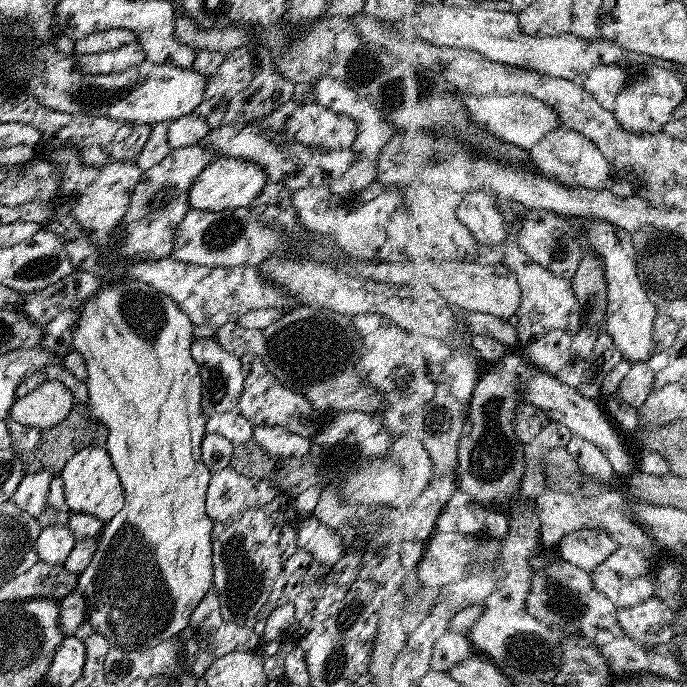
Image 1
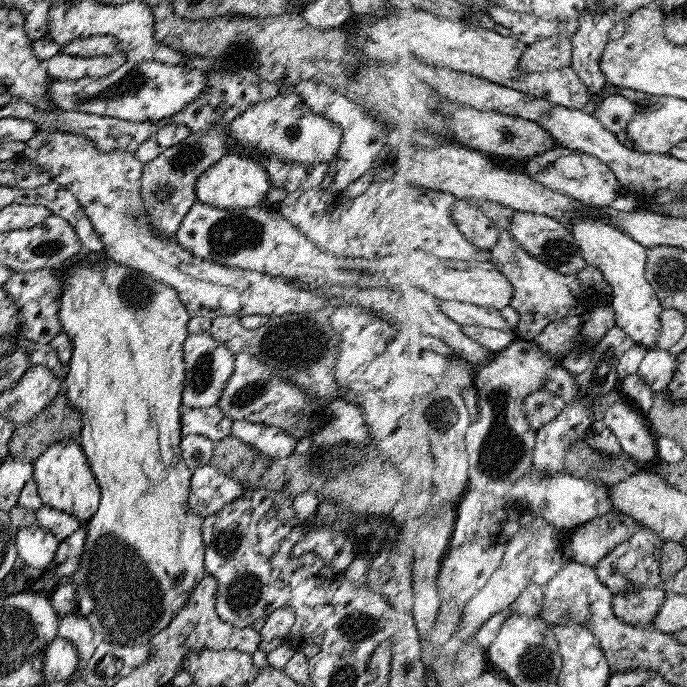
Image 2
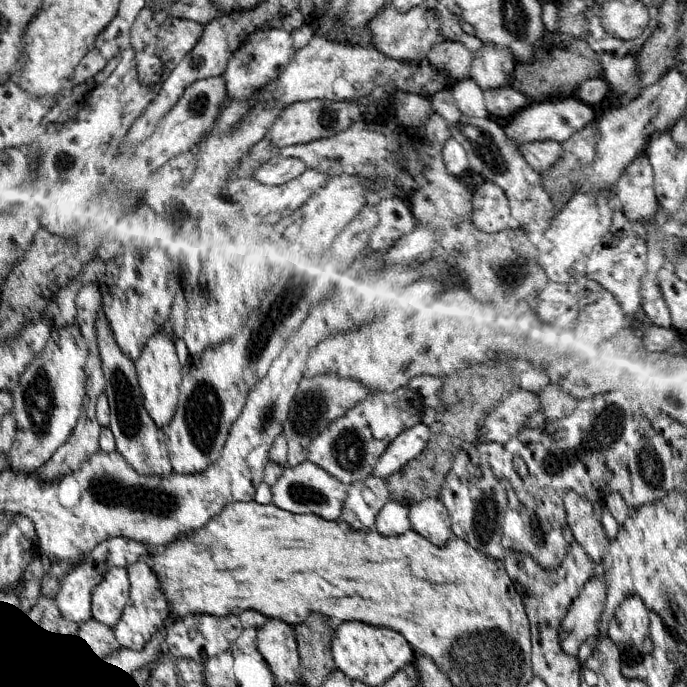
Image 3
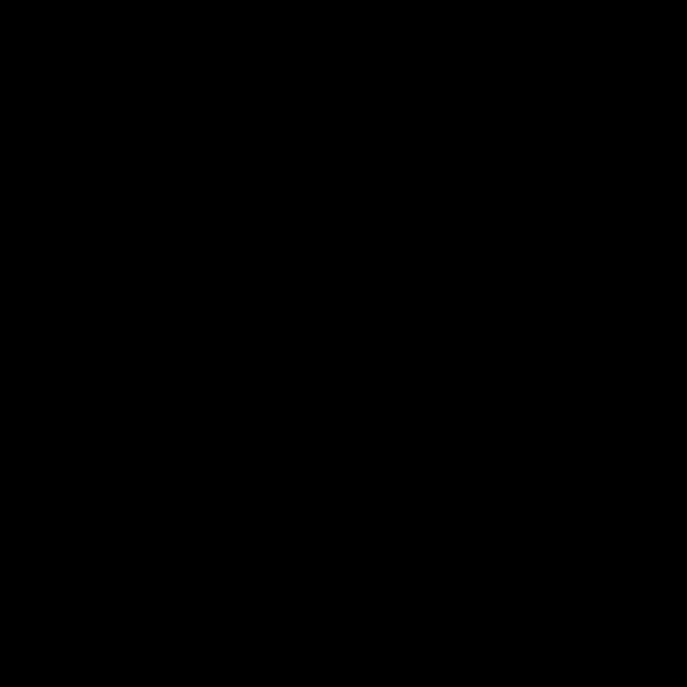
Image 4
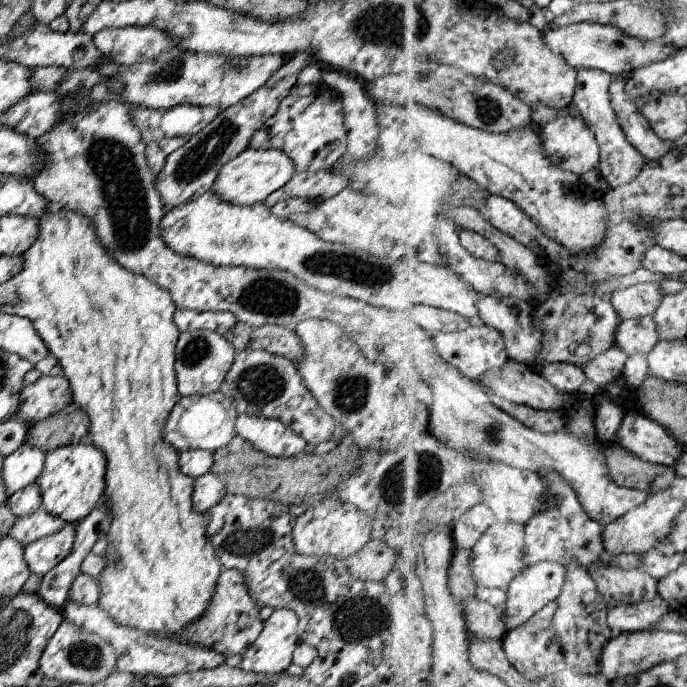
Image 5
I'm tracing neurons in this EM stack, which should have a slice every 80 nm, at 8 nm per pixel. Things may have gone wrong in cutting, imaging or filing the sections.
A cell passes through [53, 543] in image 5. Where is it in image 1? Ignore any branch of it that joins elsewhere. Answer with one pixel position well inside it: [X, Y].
[54, 545]

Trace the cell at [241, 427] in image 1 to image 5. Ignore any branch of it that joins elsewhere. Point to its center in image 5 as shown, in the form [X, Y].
[205, 422]

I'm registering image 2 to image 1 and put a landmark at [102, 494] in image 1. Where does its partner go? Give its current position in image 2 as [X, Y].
[78, 491]

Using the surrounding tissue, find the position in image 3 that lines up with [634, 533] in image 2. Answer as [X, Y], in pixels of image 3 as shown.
[649, 168]

